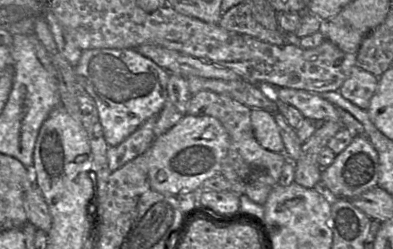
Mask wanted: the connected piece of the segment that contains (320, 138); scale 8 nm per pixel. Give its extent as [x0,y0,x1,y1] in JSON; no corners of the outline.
[294,121,342,188]

